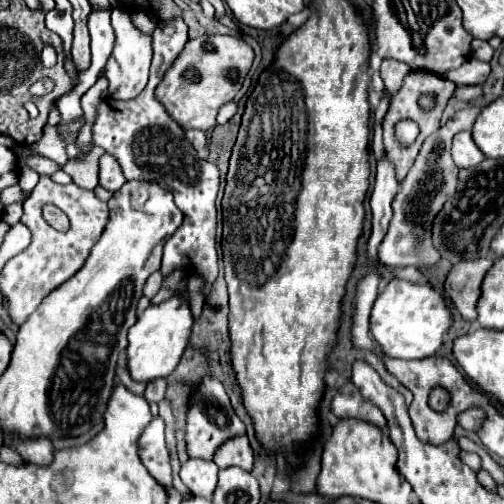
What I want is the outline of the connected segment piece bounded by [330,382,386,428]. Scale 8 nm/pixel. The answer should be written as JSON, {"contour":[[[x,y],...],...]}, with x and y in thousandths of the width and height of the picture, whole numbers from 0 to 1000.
{"contour":[[[687,758],[663,782],[655,810],[671,829],[722,829],[742,837],[754,849],[766,845],[762,821],[746,806],[734,806],[734,798],[710,778],[710,770],[698,758]]]}

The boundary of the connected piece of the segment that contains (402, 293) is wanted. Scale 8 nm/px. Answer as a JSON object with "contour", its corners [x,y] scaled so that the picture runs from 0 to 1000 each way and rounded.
{"contour":[[[778,552],[770,560],[770,567],[750,583],[734,627],[734,659],[750,690],[762,694],[766,706],[798,714],[861,706],[893,647],[897,619],[881,599],[877,579],[849,560],[813,560],[798,552]]]}

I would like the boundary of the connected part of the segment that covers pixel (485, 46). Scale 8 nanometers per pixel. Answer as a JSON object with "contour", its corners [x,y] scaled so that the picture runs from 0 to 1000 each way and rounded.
{"contour":[[[940,79],[940,83],[937,83],[937,107],[940,107],[944,115],[952,115],[952,119],[972,123],[972,115],[976,115],[976,107],[980,107],[980,95],[976,95],[968,83],[960,83],[960,79]]]}

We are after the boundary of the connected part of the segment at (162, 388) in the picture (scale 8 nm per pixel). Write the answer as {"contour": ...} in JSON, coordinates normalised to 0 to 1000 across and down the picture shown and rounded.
{"contour":[[[310,750],[310,758],[294,758],[290,766],[290,778],[286,778],[286,790],[294,798],[317,798],[325,790],[325,778],[329,778],[329,754],[325,750]]]}

